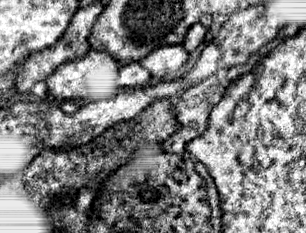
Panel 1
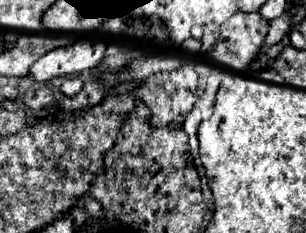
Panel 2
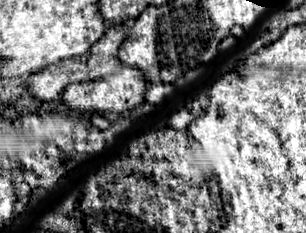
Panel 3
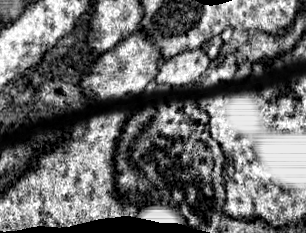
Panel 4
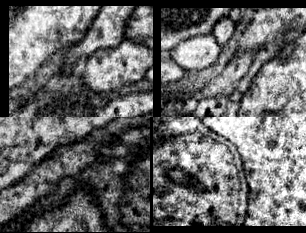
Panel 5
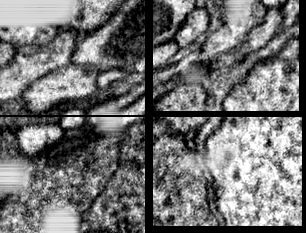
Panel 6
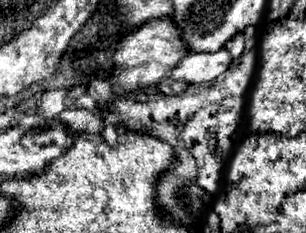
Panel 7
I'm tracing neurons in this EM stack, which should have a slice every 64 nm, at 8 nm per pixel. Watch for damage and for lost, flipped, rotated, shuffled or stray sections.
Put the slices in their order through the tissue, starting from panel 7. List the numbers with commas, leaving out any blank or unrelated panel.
7, 4, 5, 1, 3, 2, 6

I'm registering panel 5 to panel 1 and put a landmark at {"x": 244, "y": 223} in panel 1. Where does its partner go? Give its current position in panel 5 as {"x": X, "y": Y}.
{"x": 268, "y": 199}

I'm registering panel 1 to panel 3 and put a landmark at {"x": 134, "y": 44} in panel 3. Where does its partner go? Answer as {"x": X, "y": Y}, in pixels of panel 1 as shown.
{"x": 100, "y": 29}

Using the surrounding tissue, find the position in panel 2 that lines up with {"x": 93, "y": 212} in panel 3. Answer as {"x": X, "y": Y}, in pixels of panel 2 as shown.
{"x": 95, "y": 224}

